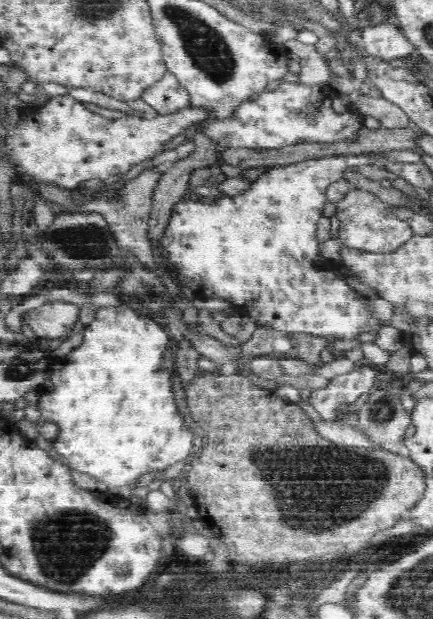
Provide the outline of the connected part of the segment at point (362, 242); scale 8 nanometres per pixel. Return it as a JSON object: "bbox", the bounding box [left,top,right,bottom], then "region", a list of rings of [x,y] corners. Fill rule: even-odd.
{"bbox":[334,187,413,254],"region":[[[354,187],[335,205],[334,214],[340,220],[340,240],[344,246],[353,250],[384,254],[396,250],[413,236],[412,228],[394,217],[390,204],[384,203],[372,193]]]}

